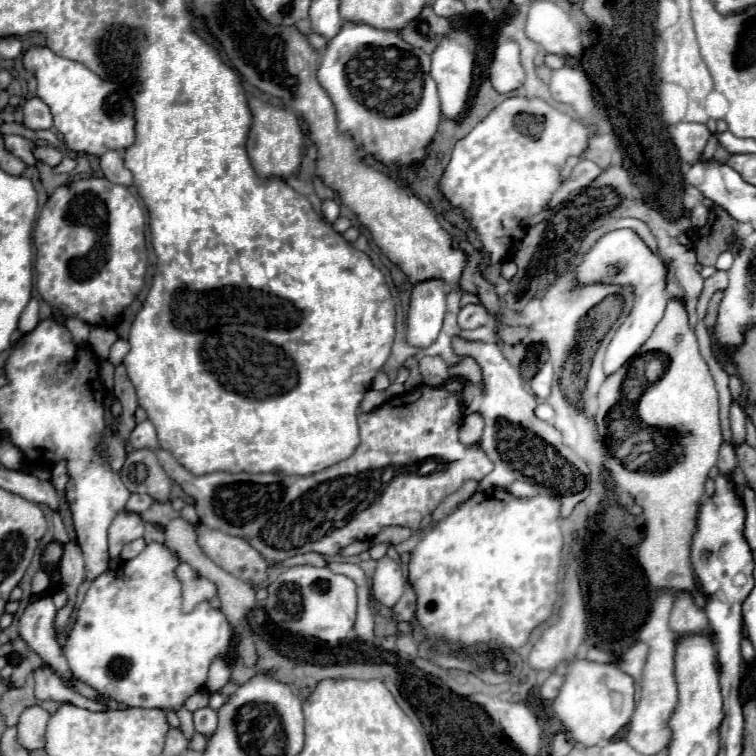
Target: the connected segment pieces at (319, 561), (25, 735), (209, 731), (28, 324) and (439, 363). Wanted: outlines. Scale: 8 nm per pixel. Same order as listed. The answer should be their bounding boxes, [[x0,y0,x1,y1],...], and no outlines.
[[278,552,328,566],[18,706,48,750],[194,708,218,738],[18,298,40,334],[419,356,450,386]]

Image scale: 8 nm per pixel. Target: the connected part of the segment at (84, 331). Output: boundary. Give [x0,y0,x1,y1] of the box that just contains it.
[66,318,90,344]

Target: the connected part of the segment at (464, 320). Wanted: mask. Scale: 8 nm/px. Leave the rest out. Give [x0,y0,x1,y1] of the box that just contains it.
[458,304,490,328]

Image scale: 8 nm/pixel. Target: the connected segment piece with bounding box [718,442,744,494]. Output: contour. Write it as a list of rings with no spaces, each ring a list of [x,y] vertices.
[[[724,442],[724,444],[722,444],[722,448],[720,448],[720,458],[718,458],[718,468],[720,468],[722,474],[726,474],[726,472],[732,472],[732,474],[734,474],[734,482],[738,484],[738,492],[742,494],[744,474],[742,474],[740,466],[738,466],[738,460],[736,460],[732,442]]]

